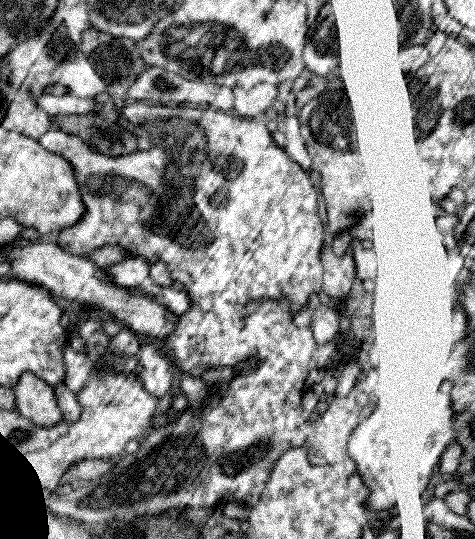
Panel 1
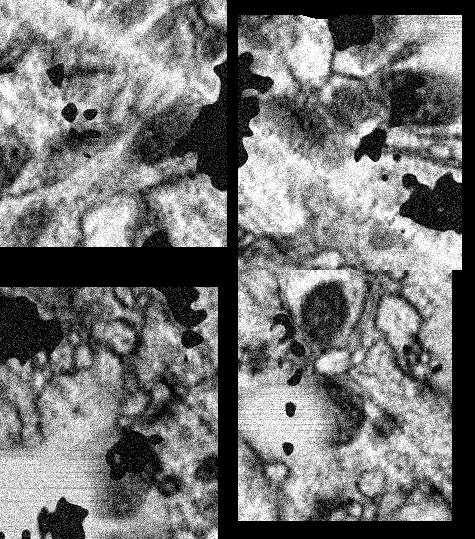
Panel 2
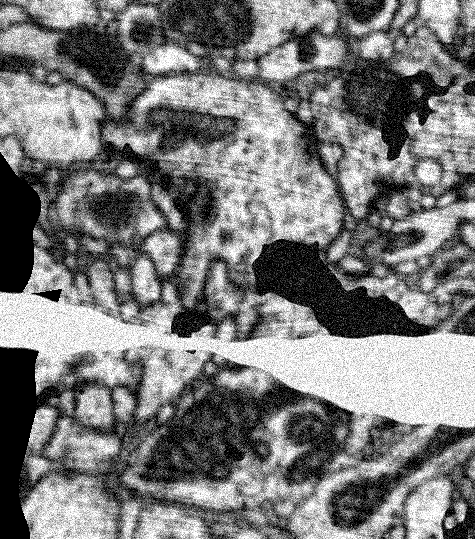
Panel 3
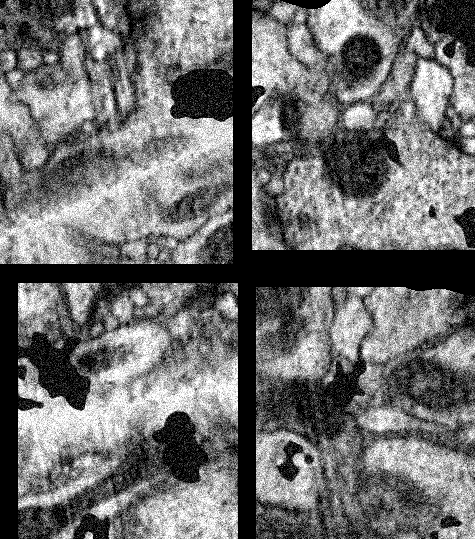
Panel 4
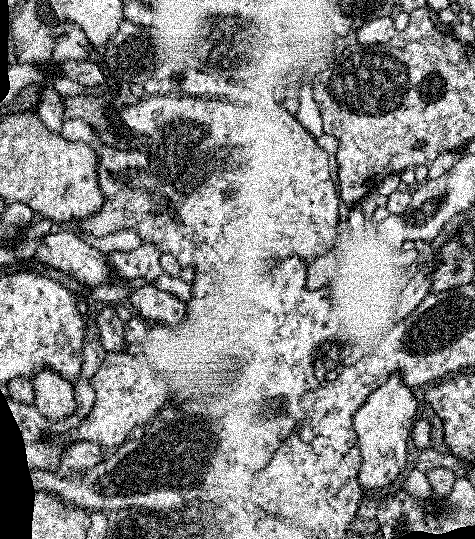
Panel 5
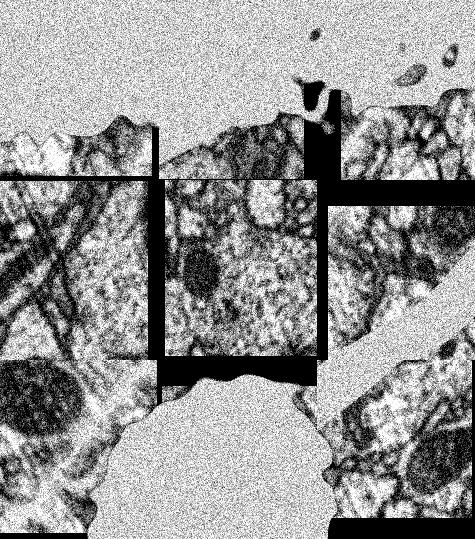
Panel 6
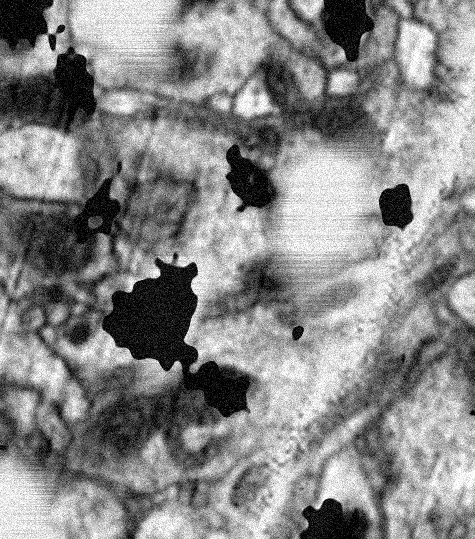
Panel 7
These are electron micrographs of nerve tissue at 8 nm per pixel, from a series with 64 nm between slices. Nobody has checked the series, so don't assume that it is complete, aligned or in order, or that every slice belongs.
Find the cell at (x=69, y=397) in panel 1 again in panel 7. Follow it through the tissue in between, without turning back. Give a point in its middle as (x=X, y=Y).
(x=56, y=431)

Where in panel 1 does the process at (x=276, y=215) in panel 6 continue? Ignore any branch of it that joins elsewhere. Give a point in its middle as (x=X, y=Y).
(x=469, y=4)

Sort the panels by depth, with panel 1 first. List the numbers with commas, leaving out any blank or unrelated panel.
1, 5, 2, 3, 4, 7, 6

